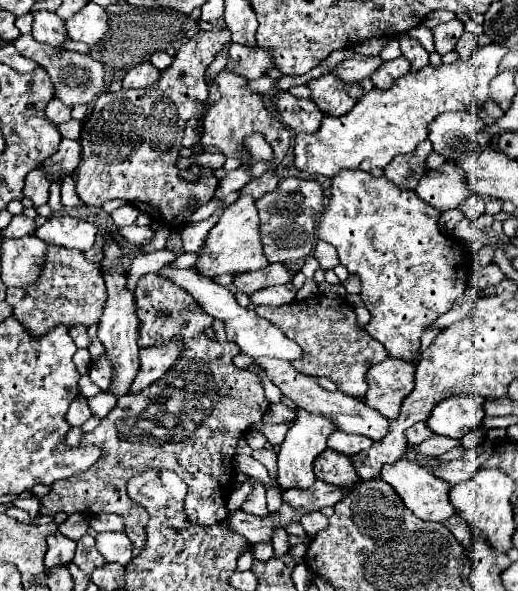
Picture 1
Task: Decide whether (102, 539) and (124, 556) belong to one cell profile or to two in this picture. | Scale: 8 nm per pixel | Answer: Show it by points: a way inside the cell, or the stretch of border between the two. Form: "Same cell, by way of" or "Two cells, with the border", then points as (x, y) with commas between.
Same cell, by way of (113, 551)

